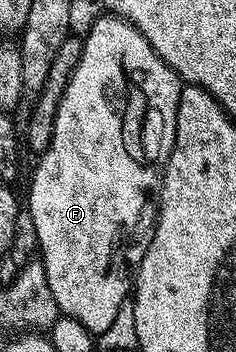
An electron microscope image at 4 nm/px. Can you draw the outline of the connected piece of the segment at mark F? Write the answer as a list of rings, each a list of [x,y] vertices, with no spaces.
[[[117,16],[105,17],[96,19],[91,24],[90,31],[82,38],[80,60],[56,108],[52,140],[46,150],[37,155],[38,163],[35,164],[34,175],[30,178],[30,203],[28,203],[32,224],[36,224],[40,261],[44,264],[44,272],[48,272],[48,288],[52,288],[52,296],[56,296],[59,311],[65,317],[84,324],[86,331],[95,336],[108,332],[112,320],[116,320],[116,312],[120,312],[120,304],[124,304],[131,297],[137,268],[142,263],[144,252],[148,252],[148,244],[154,235],[154,224],[158,221],[158,212],[155,203],[153,201],[150,203],[146,190],[157,191],[161,187],[162,176],[166,173],[166,161],[170,158],[174,147],[176,108],[180,104],[180,92],[184,85],[179,71],[163,55],[156,53],[154,46],[148,44],[148,40],[144,40],[144,36],[131,22]]]

